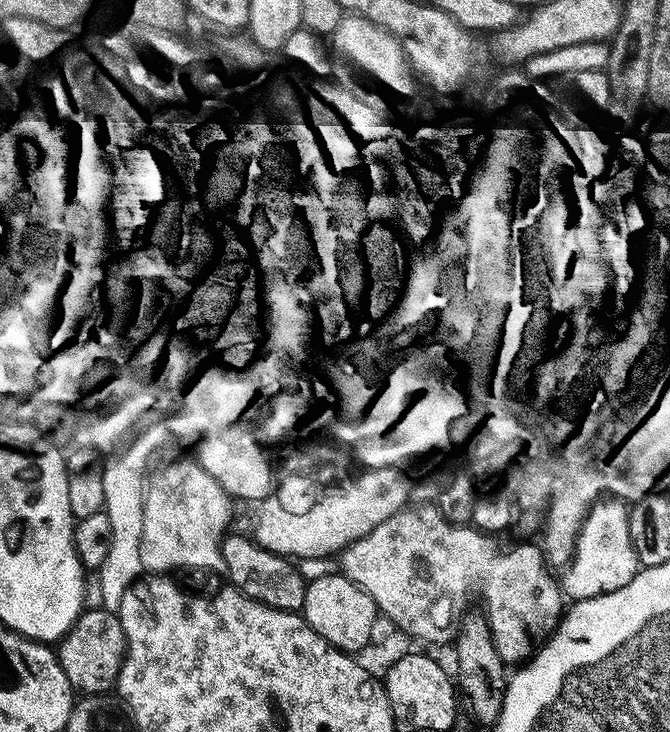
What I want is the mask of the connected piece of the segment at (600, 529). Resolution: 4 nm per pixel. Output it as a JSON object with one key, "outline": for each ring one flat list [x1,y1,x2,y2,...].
{"outline":[[602,498,592,505,580,526,573,548,572,559,565,567,560,585,564,594,573,601,598,597,626,586,640,567,630,542,628,509,625,501]]}

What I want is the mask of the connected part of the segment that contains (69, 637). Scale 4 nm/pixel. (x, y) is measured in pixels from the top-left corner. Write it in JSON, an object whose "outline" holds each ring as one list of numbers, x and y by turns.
{"outline":[[92,606,81,611,64,639,59,641,58,655,62,670,66,670,66,678,70,678,72,689,84,696,103,696,115,689,127,648,126,634,122,630,119,615,103,606]]}

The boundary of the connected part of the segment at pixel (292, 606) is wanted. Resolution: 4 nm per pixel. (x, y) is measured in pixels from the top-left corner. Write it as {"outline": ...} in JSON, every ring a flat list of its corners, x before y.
{"outline":[[225,535,220,545,220,553,224,559,224,572,226,577,228,576,227,583,238,589,242,595,271,608,300,612,306,602,308,582,304,580,297,565,287,556,279,556,266,550,247,535,246,537,232,535]]}

